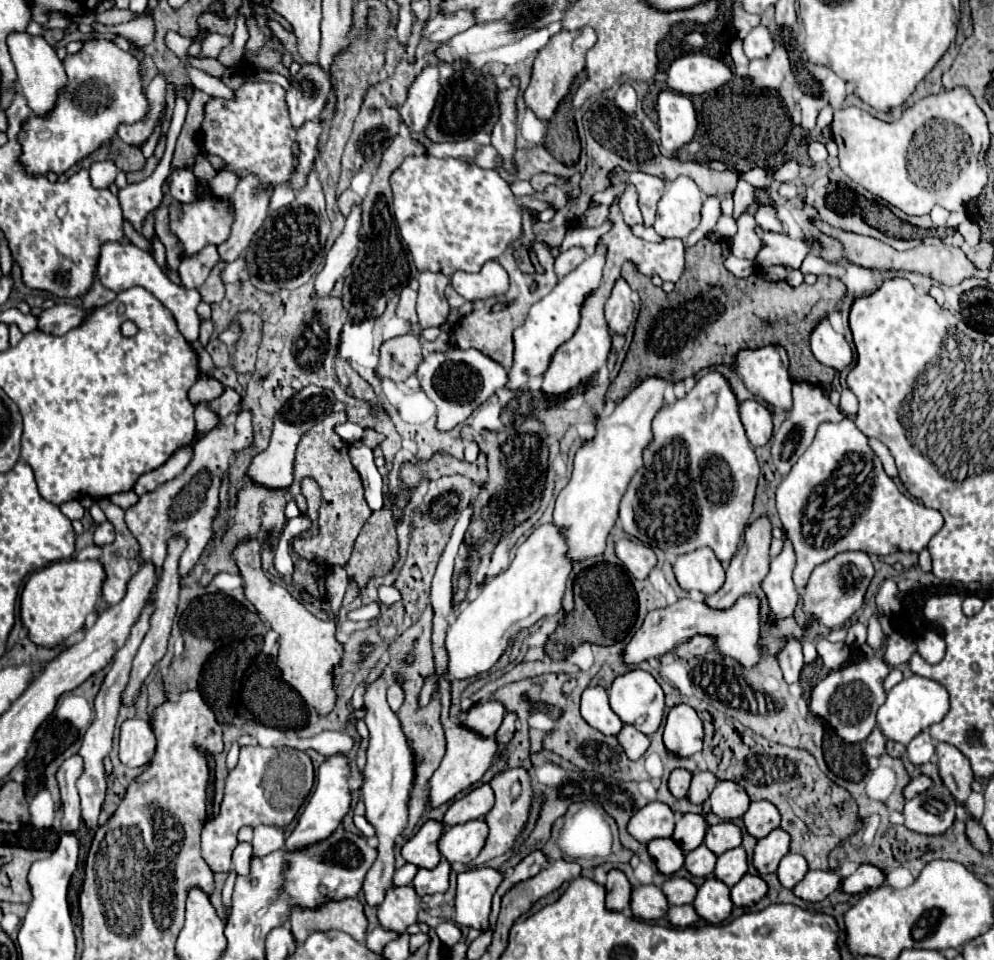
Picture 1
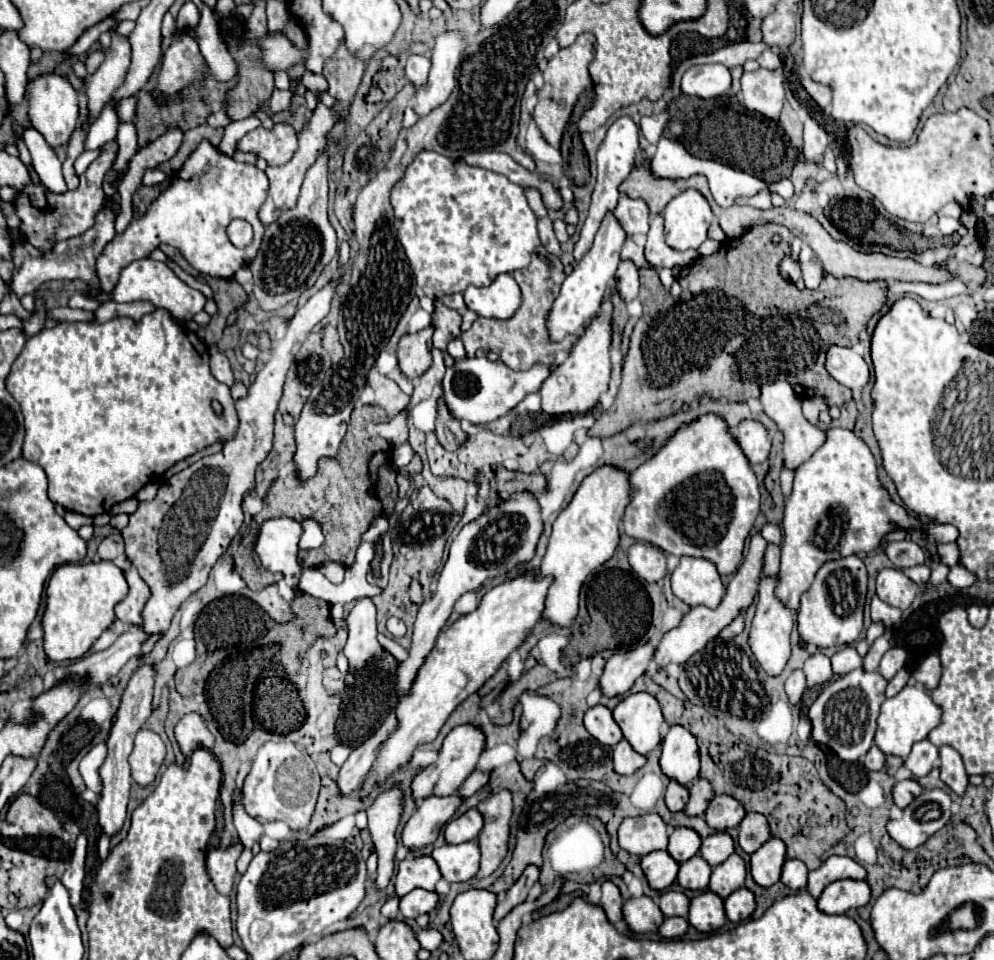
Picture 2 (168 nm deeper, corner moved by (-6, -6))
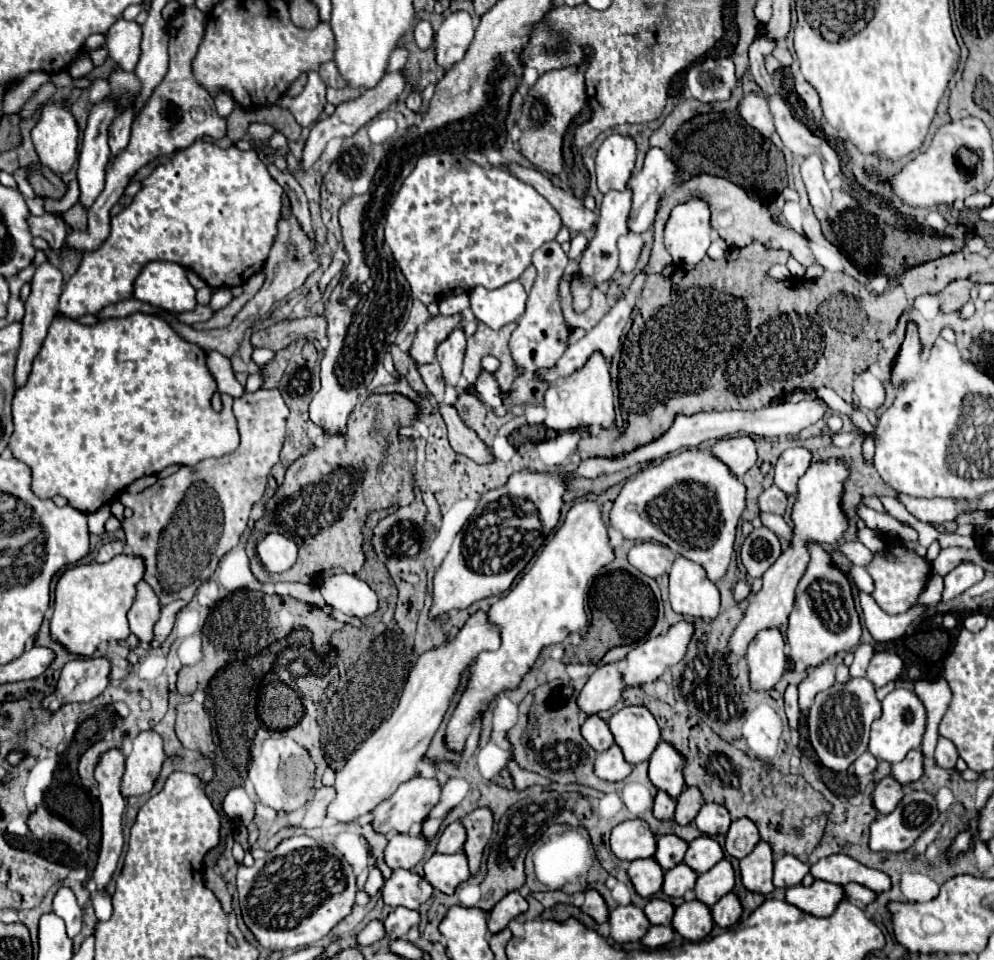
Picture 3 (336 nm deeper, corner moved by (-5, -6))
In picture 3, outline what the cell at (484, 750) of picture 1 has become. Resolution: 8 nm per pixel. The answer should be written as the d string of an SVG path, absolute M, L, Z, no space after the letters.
M392 835L384 849L384 861L392 871L414 869L414 865L422 861L426 845L422 835Z

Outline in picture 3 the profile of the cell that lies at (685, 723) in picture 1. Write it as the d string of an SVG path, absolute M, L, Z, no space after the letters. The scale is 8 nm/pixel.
M660 741L660 745L654 749L652 757L650 757L650 769L648 769L648 777L652 781L652 785L664 793L668 793L672 799L676 799L682 793L684 787L684 757L676 751L672 751L672 747L668 747L668 743Z

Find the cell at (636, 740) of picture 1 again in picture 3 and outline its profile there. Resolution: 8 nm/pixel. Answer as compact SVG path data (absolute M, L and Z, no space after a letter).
M612 745L604 753L598 753L594 763L594 775L604 781L622 781L630 775L632 767L624 763L624 755L620 755L620 747Z

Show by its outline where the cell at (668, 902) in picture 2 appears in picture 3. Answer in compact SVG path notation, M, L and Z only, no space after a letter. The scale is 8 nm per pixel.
M650 899L644 907L644 915L648 917L650 925L670 925L674 907L664 899Z

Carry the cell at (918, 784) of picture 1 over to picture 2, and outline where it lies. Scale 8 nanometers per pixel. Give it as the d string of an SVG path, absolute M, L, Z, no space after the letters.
M907 779L907 781L899 781L893 789L893 797L895 797L895 805L905 809L915 797L919 797L923 793L923 787L915 781L915 779Z

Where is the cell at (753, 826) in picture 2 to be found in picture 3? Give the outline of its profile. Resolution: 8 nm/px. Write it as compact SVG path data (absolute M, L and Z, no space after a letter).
M736 819L726 833L726 853L736 859L744 859L758 841L760 835L750 819Z

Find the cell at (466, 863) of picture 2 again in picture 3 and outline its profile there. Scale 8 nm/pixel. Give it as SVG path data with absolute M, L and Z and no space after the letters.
M434 853L426 863L424 863L424 877L426 881L446 893L452 895L454 889L462 883L468 881L470 871L468 871L468 861L464 859L464 853L454 853L454 855L440 855Z

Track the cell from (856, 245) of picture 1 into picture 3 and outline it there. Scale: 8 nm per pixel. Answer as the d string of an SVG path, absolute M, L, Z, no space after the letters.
M698 175L698 177L692 177L690 181L678 185L674 189L674 193L664 199L660 203L660 209L658 209L658 215L656 215L656 223L654 223L654 247L652 247L652 253L650 253L650 261L648 261L648 267L646 267L646 275L654 275L654 273L662 273L662 269L666 265L672 263L672 257L668 255L668 251L664 249L664 241L662 241L662 235L664 235L664 225L670 217L670 211L680 205L680 203L686 203L688 199L700 199L708 205L710 209L710 223L712 227L722 235L722 239L728 243L728 245L740 245L740 247L746 247L748 243L752 241L760 241L764 243L766 247L778 247L778 249L786 249L790 251L802 265L812 265L814 263L814 255L808 245L807 240L798 235L796 231L788 229L788 227L782 227L778 223L774 223L770 219L769 209L766 201L761 199L754 199L750 197L742 187L722 179L722 177L712 177L712 175Z

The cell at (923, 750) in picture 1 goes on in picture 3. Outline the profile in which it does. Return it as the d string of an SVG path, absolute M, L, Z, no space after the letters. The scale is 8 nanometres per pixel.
M916 749L916 751L910 751L904 761L892 765L892 777L894 777L900 785L908 785L908 783L912 783L912 781L918 781L918 779L922 777L922 773L924 773L922 761L924 761L924 757L920 755L918 749Z

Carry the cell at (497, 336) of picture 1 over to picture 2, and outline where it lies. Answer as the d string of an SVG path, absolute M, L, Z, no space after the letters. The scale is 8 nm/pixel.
M539 245L539 247L533 251L533 255L531 255L531 263L529 263L527 267L523 267L523 269L513 271L511 275L513 275L513 279L517 281L517 285L521 287L521 293L523 293L521 307L515 311L515 315L513 315L511 319L487 319L487 317L477 317L477 321L473 323L473 327L471 327L469 331L461 333L461 339L463 339L465 349L467 349L467 355L473 357L477 349L493 351L493 353L497 353L497 355L501 357L501 361L503 361L507 367L511 367L511 369L515 369L515 371L527 371L527 369L531 369L533 365L539 365L539 363L543 363L543 365L559 365L563 363L563 361L569 357L575 339L578 339L578 337L584 333L585 327L588 325L588 323L586 323L582 327L582 333L569 335L569 337L565 337L561 343L545 343L545 311L549 311L549 307L553 305L553 299L557 297L557 291L559 291L559 287L561 287L561 281L565 280L563 263L559 261L559 257L551 255L543 245Z

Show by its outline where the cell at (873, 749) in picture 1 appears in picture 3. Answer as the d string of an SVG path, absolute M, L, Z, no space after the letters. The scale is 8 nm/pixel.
M866 751L864 755L860 755L860 757L854 761L854 775L856 775L856 777L872 775L874 769L876 769L876 765L878 765L878 761L872 757L872 753Z

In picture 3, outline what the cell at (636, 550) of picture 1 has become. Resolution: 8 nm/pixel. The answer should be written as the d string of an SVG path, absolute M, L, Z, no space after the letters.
M656 541L636 543L628 553L628 561L638 571L642 571L644 575L654 577L654 579L668 573L674 559L676 559L674 551L668 545L662 545L662 543L656 543Z

